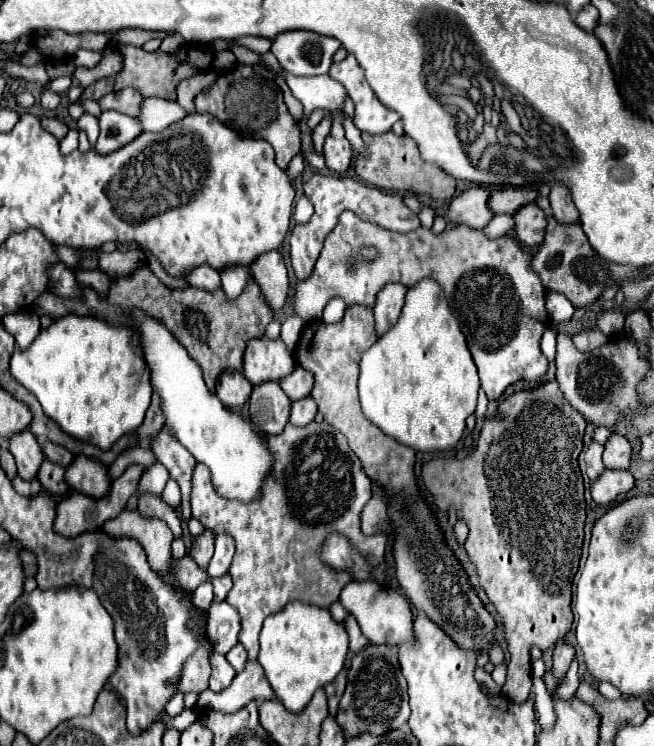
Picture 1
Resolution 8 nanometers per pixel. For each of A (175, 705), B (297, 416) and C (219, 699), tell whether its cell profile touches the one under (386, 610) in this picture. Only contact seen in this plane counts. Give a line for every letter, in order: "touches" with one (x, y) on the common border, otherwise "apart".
A: apart
B: apart
C: apart

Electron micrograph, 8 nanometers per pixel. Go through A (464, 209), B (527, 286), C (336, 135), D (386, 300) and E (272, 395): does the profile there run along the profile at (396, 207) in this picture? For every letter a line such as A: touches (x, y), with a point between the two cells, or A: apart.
A: apart
B: touches (359, 218)
C: touches (336, 173)
D: apart
E: apart

